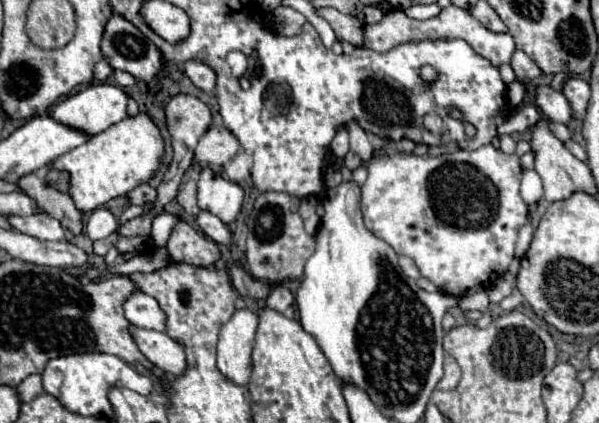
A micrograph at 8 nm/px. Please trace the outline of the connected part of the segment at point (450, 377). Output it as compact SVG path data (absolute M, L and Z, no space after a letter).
M445 356L445 376L437 384L437 390L455 390L459 380L461 380L461 368L459 368L459 364L455 362L455 358Z

